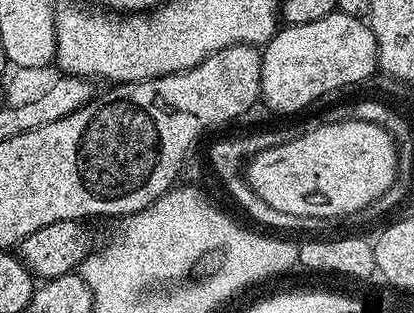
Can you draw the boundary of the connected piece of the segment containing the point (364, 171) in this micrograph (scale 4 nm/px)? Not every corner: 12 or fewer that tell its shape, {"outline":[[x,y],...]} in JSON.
{"outline":[[332,121],[262,150],[246,180],[277,211],[342,219],[398,181],[396,142]]}

